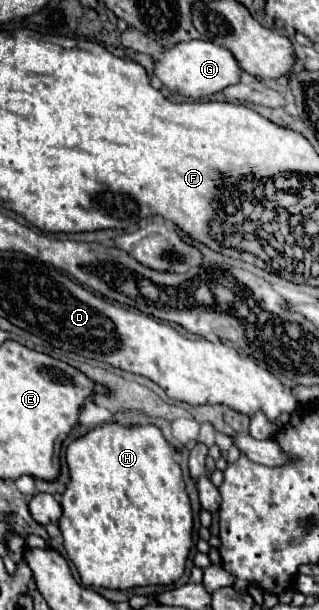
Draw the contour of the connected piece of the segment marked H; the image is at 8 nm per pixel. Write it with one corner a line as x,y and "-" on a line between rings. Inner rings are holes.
116,422
104,424
94,428
92,432
88,432
86,436
74,440
68,450
66,450
66,460
68,460
68,468
70,468
70,476
72,482
68,484
66,492
62,494
62,518
58,522
62,536
64,536
64,548
68,552
68,558
74,562
80,580
84,586
102,586
102,588
110,588
110,590
132,590
138,586
170,586
174,584
186,568
186,558
190,554
190,546
192,546
192,506
190,506
190,496
186,492
186,484
182,478
182,470
180,464
176,462
176,452
174,448
170,448
170,444
164,440
162,432
156,426
120,426

